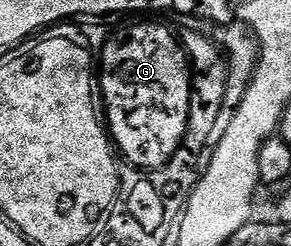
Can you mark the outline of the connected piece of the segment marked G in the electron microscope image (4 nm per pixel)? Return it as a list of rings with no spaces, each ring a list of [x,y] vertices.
[[[164,23],[137,24],[120,30],[107,39],[99,57],[99,92],[101,96],[105,95],[103,111],[115,145],[124,146],[137,164],[159,165],[173,152],[185,128],[186,81],[191,77],[191,60],[176,33]]]

